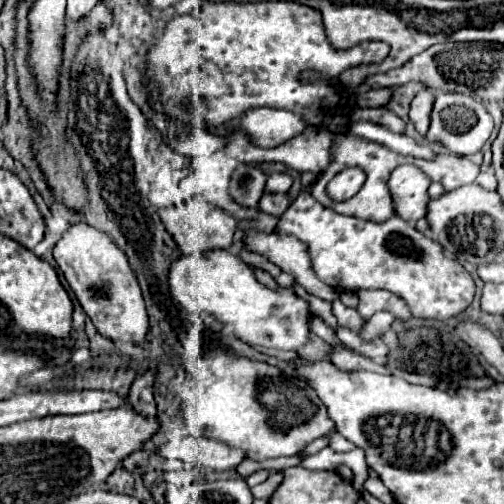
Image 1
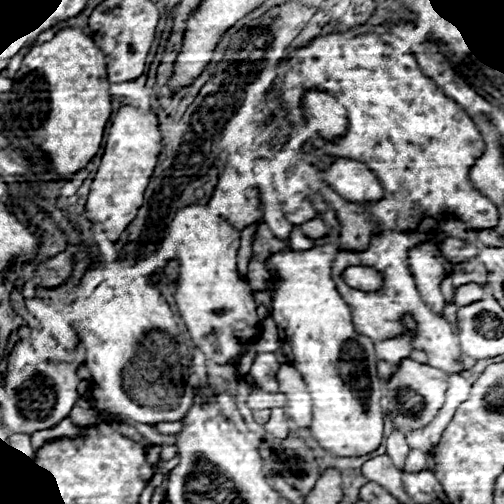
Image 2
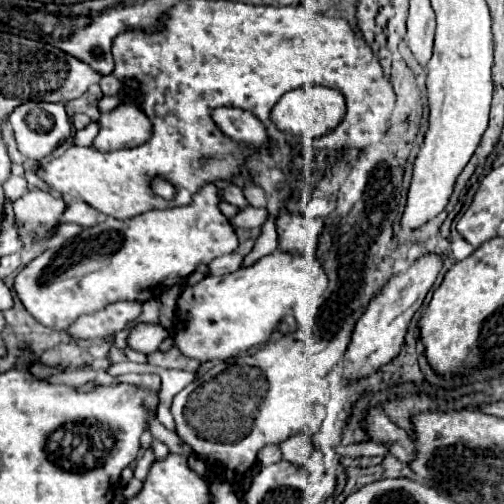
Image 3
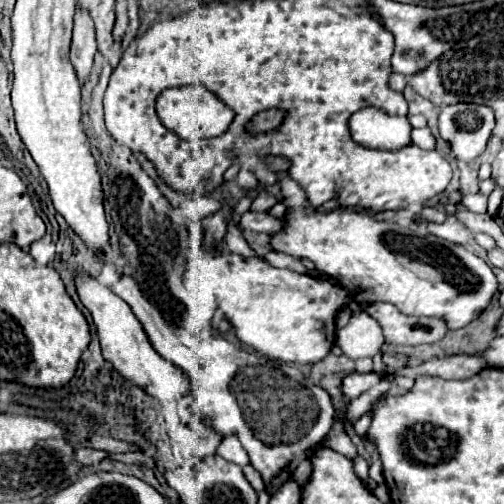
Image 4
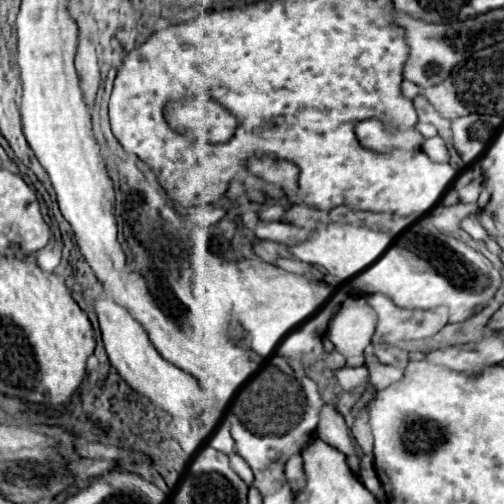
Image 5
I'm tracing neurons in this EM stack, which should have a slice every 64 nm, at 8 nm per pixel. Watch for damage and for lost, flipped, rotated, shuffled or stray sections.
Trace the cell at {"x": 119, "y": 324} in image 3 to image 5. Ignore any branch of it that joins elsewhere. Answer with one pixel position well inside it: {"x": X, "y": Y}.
{"x": 399, "y": 324}

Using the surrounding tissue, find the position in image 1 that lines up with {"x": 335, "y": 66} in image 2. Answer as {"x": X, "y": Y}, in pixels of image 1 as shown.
{"x": 165, "y": 68}

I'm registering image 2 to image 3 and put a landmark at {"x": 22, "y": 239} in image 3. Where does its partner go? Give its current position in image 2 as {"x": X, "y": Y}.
{"x": 411, "y": 417}

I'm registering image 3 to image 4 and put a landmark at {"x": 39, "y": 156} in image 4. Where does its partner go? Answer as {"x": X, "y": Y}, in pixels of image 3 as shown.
{"x": 464, "y": 156}

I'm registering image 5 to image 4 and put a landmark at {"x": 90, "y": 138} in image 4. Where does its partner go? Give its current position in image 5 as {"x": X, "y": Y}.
{"x": 96, "y": 144}

